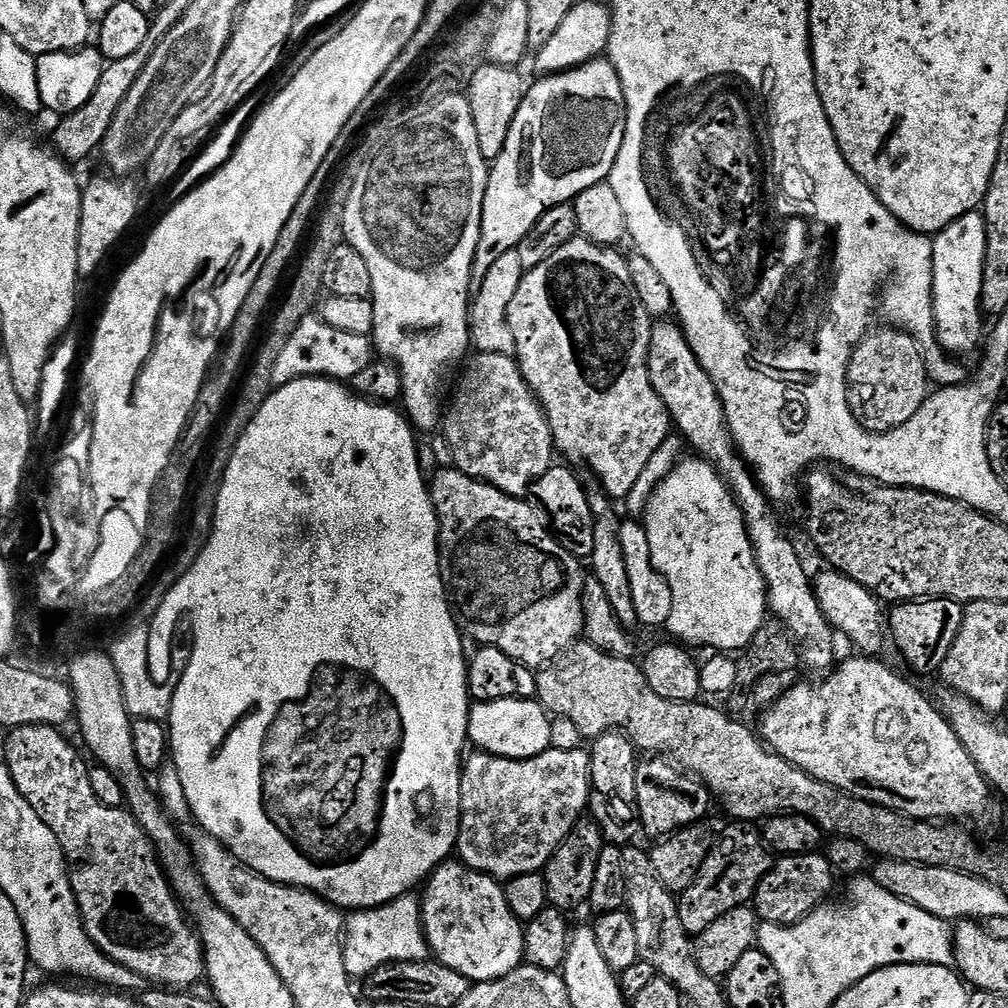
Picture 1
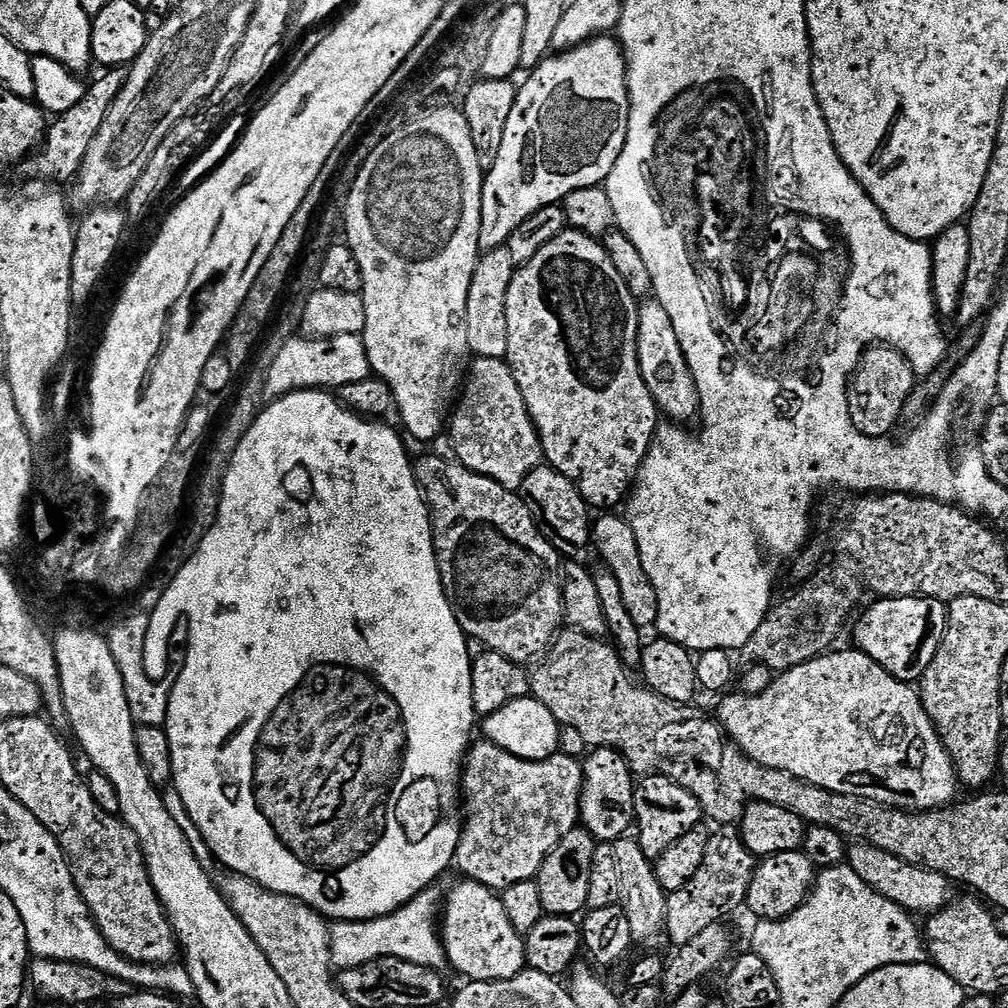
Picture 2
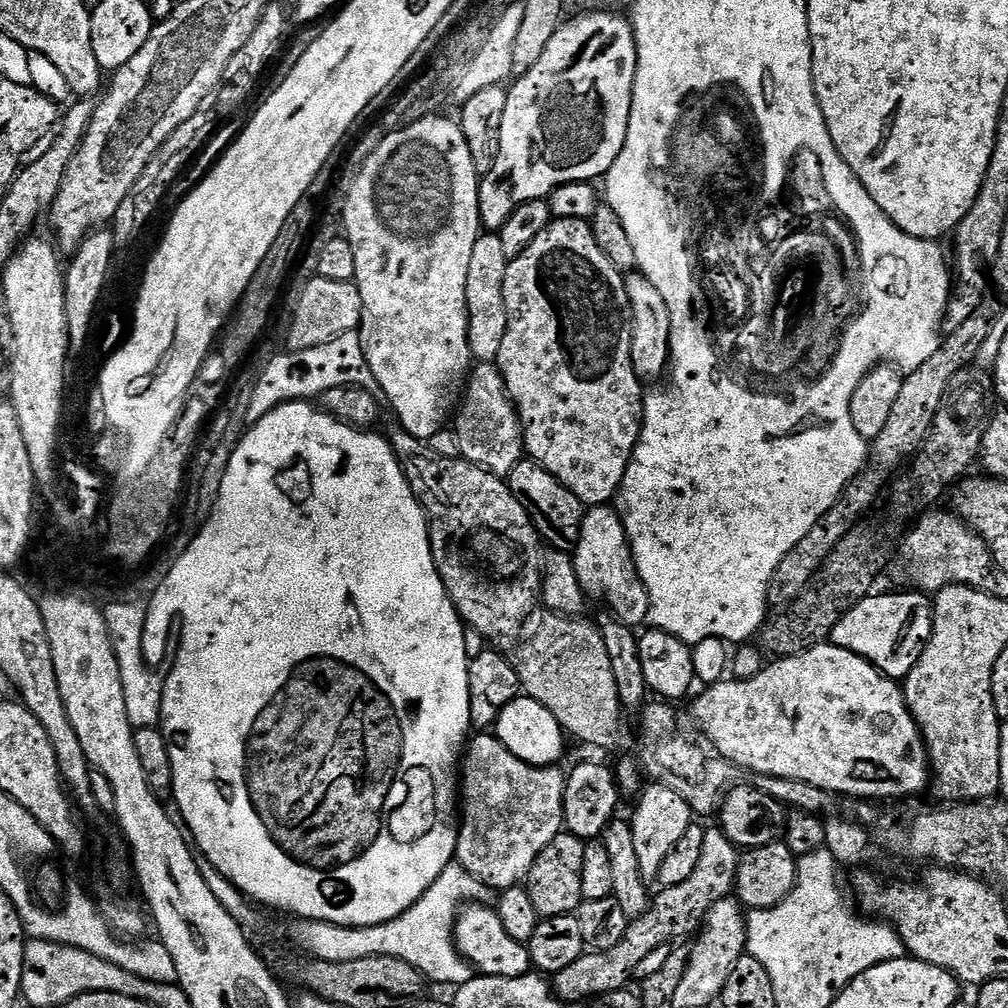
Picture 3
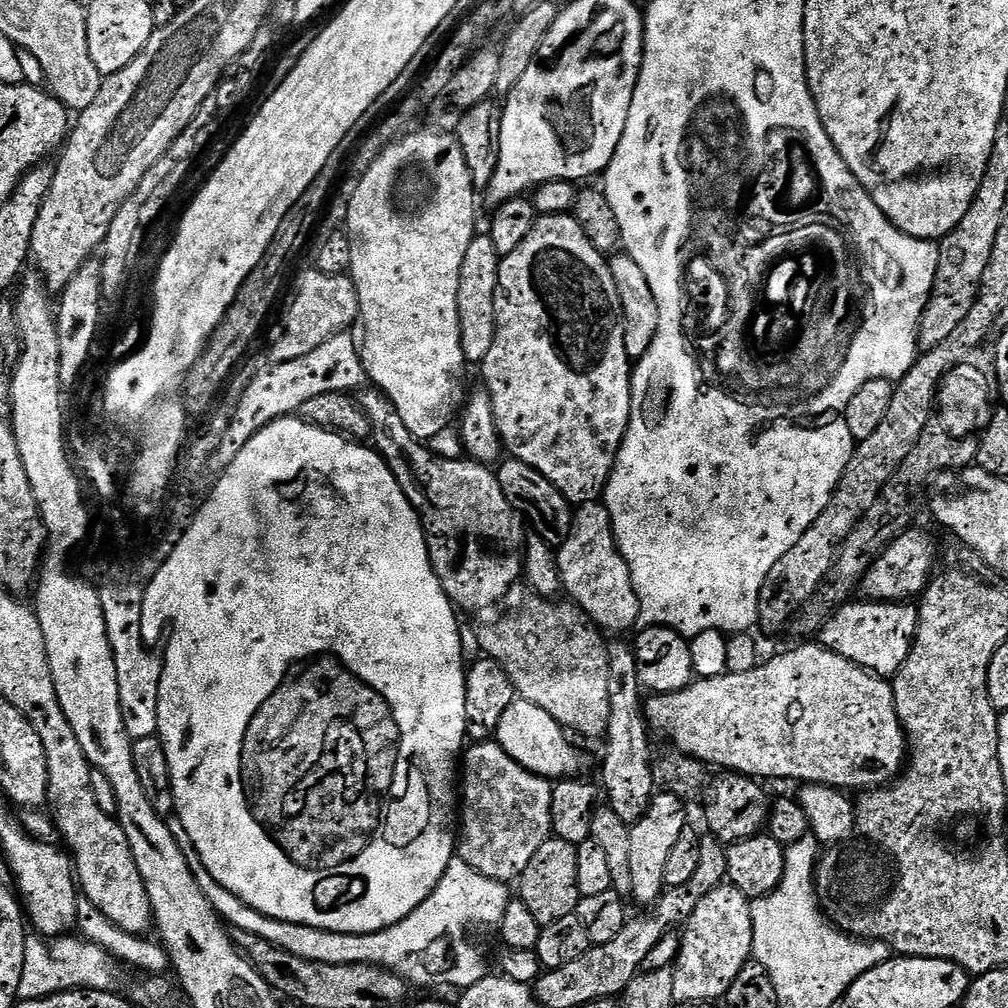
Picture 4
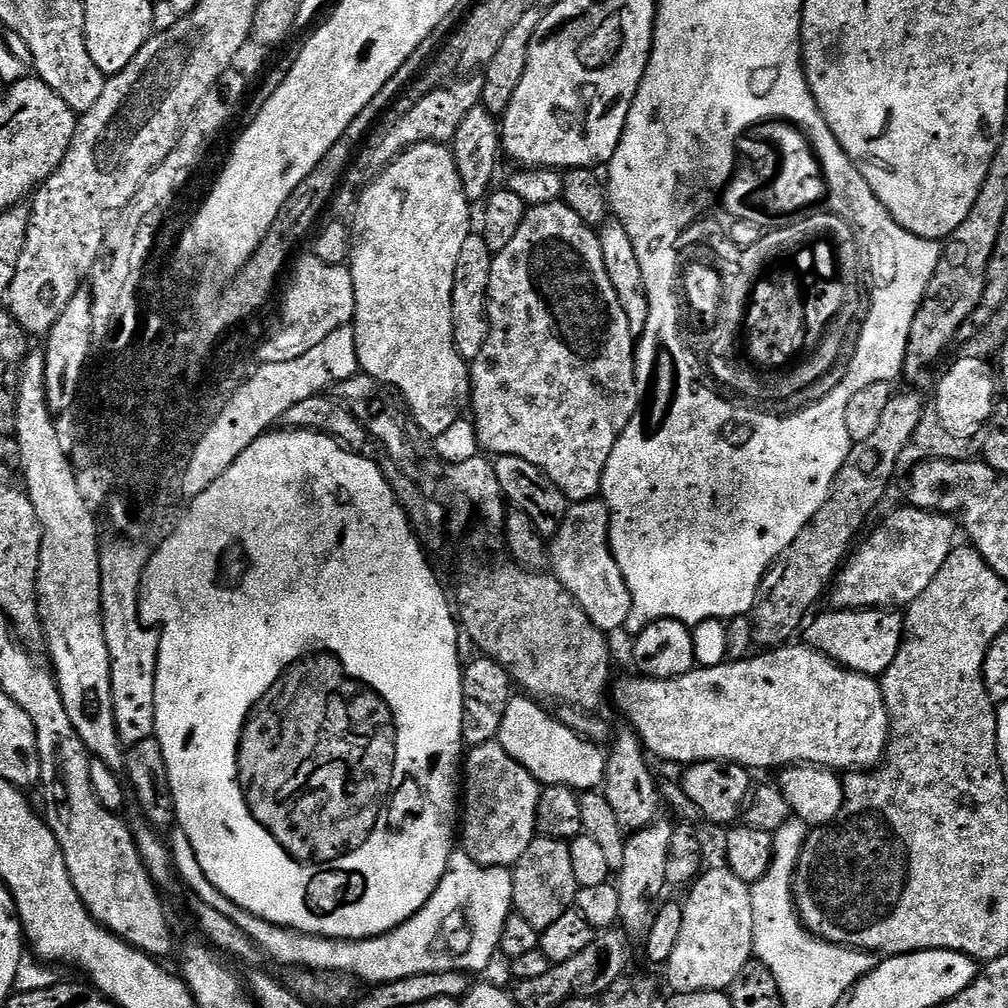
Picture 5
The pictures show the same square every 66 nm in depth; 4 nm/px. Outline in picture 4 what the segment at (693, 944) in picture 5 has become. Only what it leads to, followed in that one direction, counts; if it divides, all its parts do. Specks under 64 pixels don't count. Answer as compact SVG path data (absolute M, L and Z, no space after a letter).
M727 882L706 894L686 921L674 963L676 1003L723 999L738 971L751 959L753 914L748 896Z

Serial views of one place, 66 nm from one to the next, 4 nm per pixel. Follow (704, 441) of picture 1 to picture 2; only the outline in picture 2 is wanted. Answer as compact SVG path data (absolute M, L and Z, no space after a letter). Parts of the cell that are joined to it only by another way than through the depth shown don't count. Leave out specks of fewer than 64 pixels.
M655 298L645 299L640 304L638 366L642 370L642 382L646 382L646 390L650 390L657 408L671 421L688 422L684 420L699 413L699 395L690 366L686 362L686 355L682 352L682 344L674 332L674 323L671 322L670 315L666 314L666 306L662 306Z

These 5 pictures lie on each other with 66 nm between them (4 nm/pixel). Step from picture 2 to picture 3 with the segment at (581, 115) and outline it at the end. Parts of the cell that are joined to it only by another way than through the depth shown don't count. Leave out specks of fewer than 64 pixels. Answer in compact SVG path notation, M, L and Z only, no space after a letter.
M594 10L572 22L561 24L560 29L550 38L546 50L542 50L542 58L534 65L525 76L515 81L516 85L508 88L506 98L506 114L502 114L502 138L498 150L498 162L480 181L480 222L485 229L499 230L522 206L531 200L542 200L551 197L555 188L564 184L583 184L585 182L596 182L607 176L610 166L614 166L614 158L622 154L622 146L626 142L626 130L630 126L630 110L632 109L632 91L634 90L634 78L636 77L636 39L632 33L632 21L627 15L616 10Z

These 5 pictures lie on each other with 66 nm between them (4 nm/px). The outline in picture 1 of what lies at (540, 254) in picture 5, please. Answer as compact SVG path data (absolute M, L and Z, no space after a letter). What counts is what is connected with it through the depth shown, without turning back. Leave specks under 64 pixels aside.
M583 238L570 240L564 246L558 246L548 258L538 262L538 266L525 271L522 282L514 293L514 299L510 301L508 307L508 325L510 326L510 334L514 334L514 346L516 347L514 359L520 366L520 373L527 382L528 389L536 395L546 414L548 425L552 431L555 451L559 455L561 452L562 455L569 456L573 460L573 462L571 461L573 465L584 463L592 471L591 475L600 481L604 493L613 502L624 502L627 501L630 490L634 490L634 482L638 482L642 470L646 470L646 462L650 462L650 458L654 458L654 454L660 449L662 442L666 442L670 438L674 425L672 416L666 410L662 398L658 398L648 373L648 346L654 320L648 315L646 306L642 306L642 298L638 298L638 294L634 290L634 282L630 282L627 259L623 255L620 257L616 251L615 247L592 244Z

